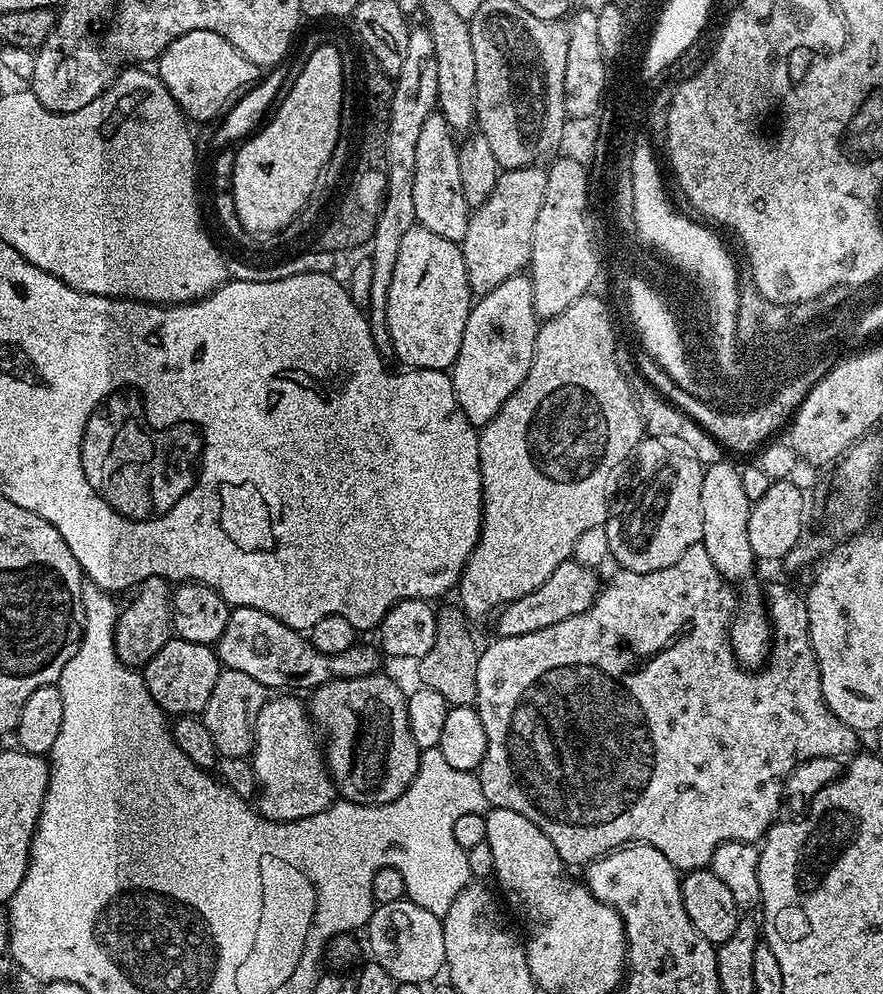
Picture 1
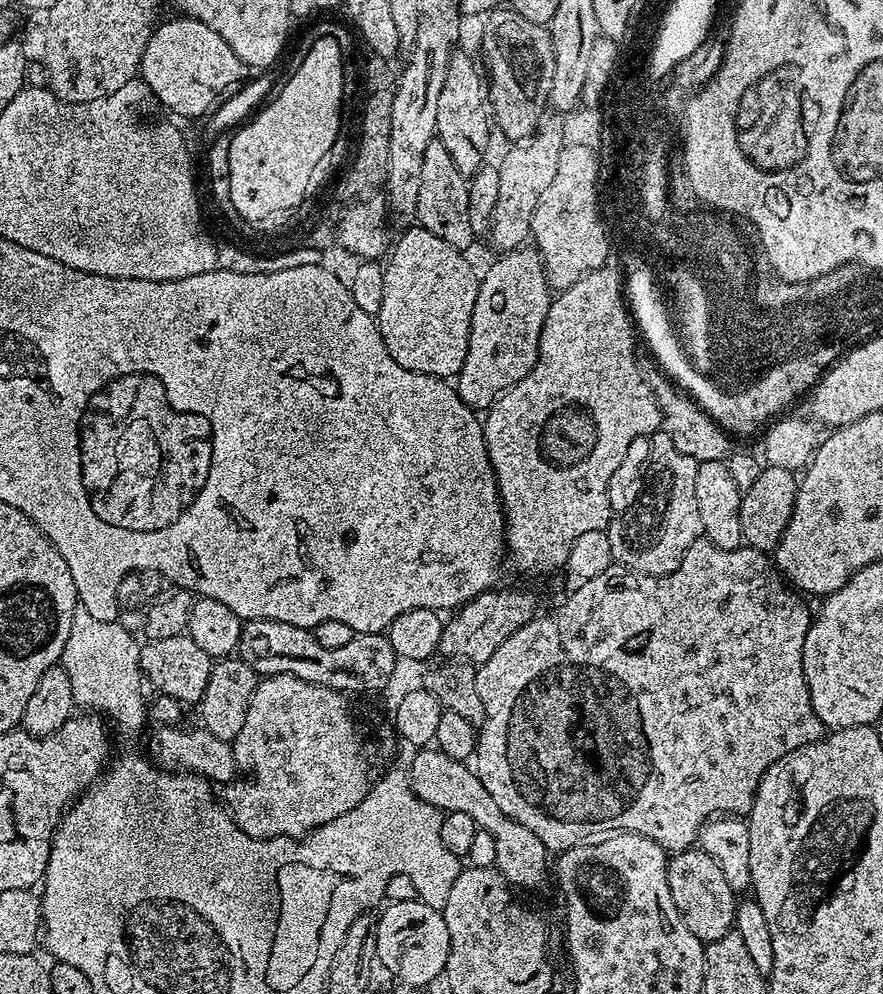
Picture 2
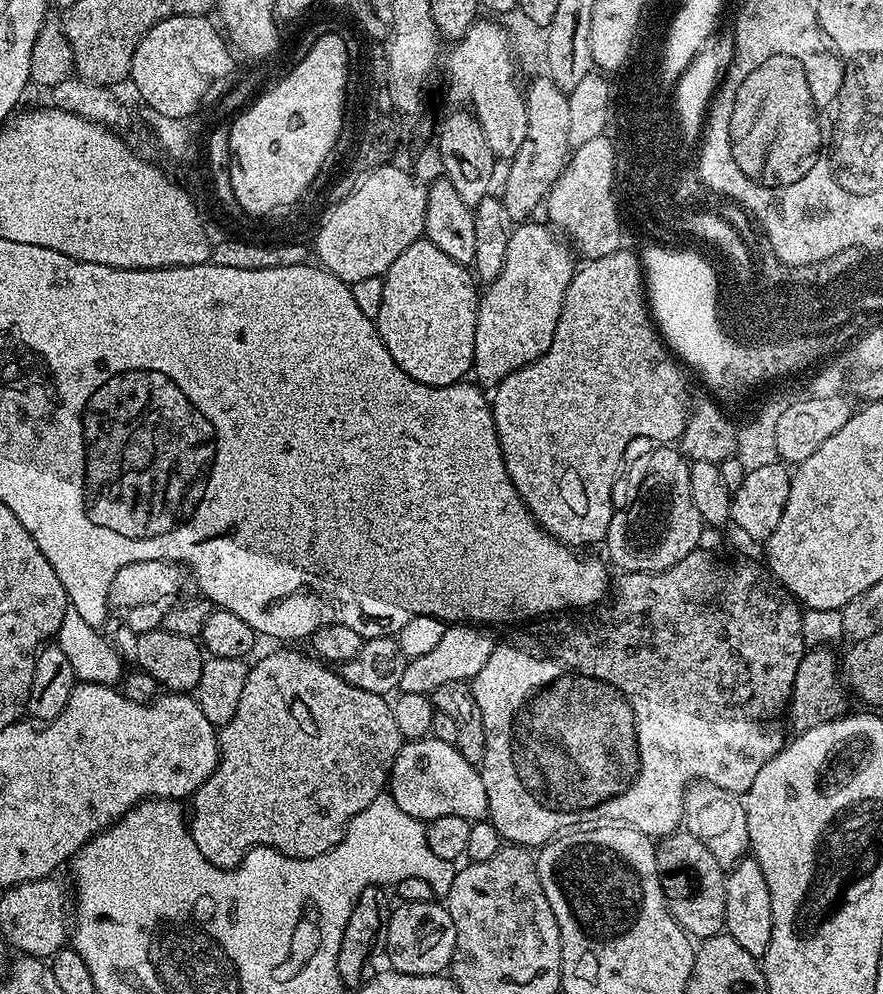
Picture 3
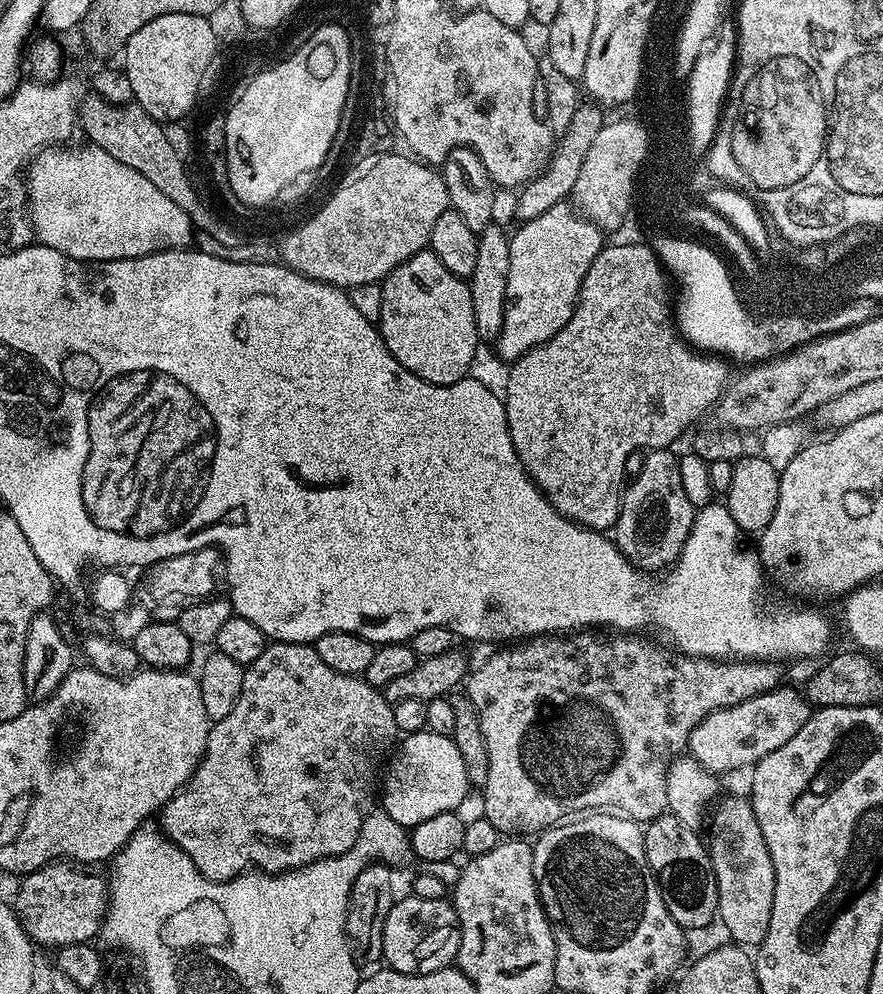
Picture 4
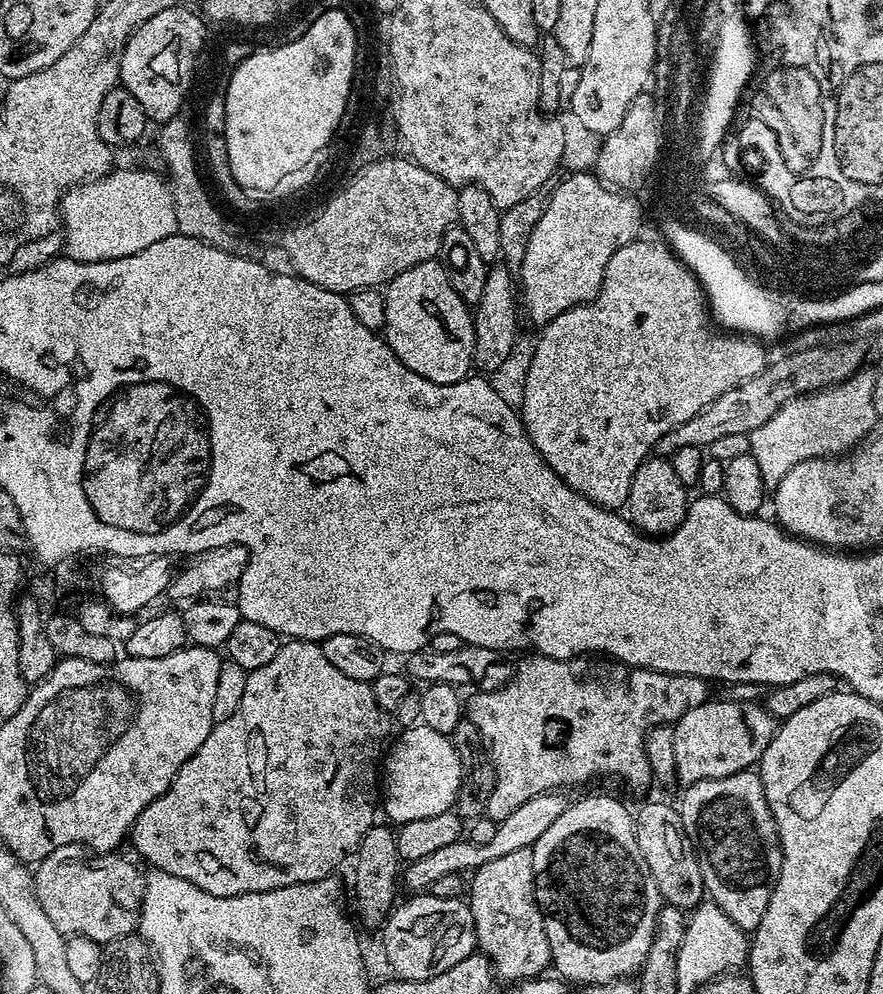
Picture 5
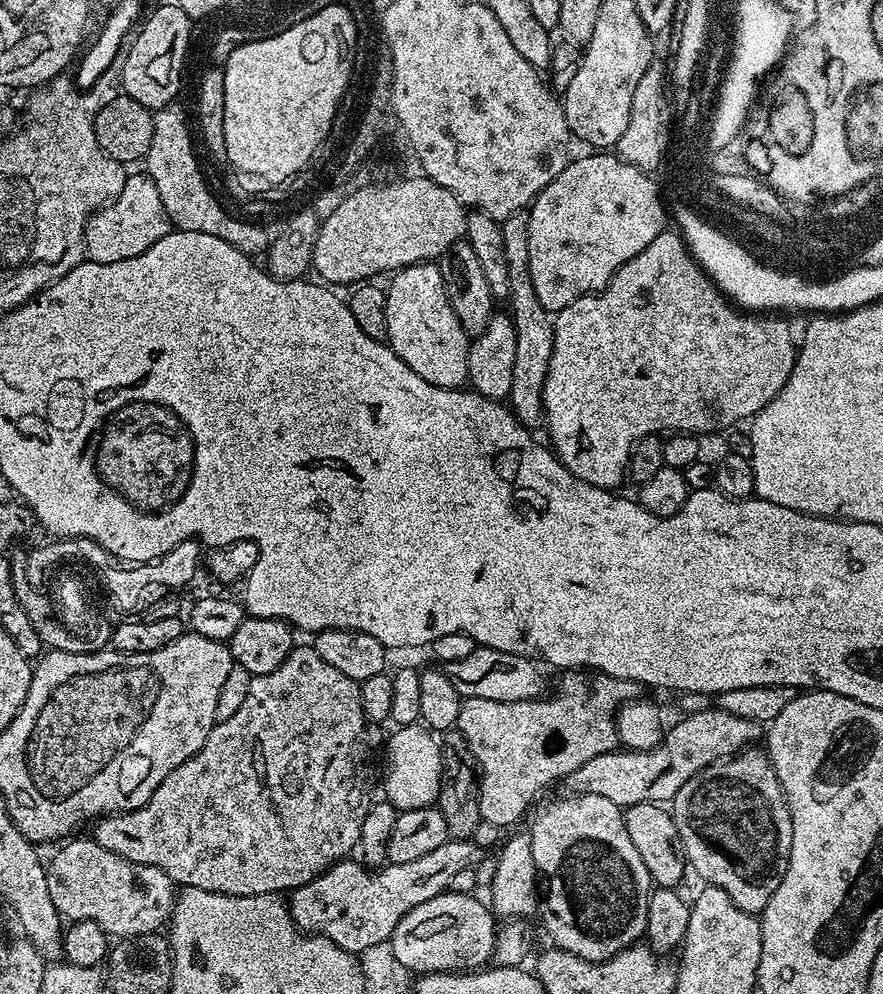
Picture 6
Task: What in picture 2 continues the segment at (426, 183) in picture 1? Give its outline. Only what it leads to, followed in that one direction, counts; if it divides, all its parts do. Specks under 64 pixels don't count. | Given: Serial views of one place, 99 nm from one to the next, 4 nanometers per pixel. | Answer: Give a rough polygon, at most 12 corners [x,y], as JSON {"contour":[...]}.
{"contour":[[434,139],[422,154],[419,227],[468,250],[468,180]]}

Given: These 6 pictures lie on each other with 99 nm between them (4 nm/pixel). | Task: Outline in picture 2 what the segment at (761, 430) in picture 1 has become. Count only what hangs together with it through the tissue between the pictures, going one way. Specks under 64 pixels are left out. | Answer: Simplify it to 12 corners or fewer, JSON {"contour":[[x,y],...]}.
{"contour":[[674,320],[643,329],[657,369],[736,438],[771,425],[826,371],[814,358],[721,395],[688,367]]}

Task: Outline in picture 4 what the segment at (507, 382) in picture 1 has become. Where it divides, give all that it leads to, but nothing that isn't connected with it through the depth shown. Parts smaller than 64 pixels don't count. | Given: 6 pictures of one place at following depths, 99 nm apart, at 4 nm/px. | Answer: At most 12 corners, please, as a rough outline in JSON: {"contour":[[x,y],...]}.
{"contour":[[571,203],[510,236],[494,341],[515,362],[570,322],[606,247]]}

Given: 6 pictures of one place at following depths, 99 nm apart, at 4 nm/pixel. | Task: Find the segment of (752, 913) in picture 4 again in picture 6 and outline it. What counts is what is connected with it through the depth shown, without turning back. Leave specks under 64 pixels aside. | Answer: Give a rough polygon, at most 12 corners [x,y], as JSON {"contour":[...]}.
{"contour":[[767,751],[703,768],[670,801],[684,859],[763,912],[790,810]]}

